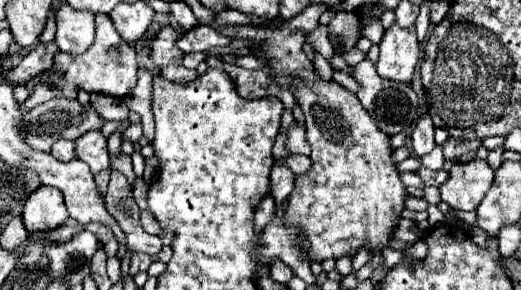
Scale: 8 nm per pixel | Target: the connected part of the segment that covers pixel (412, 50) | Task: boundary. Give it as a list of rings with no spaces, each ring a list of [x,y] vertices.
[[[392,25],[384,31],[380,41],[380,59],[376,63],[378,75],[384,79],[410,83],[414,67],[420,59],[420,47],[416,41],[416,29]]]

